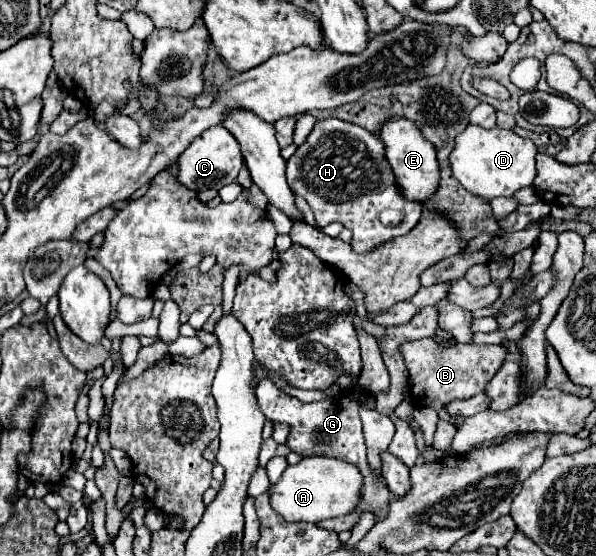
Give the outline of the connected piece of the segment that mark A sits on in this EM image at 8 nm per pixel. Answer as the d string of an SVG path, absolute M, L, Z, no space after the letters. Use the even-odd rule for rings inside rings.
M310 456L302 462L288 466L282 478L270 486L270 506L276 514L280 514L286 522L318 522L326 518L344 516L354 506L358 506L362 488L362 474L350 462L326 458L326 456Z

